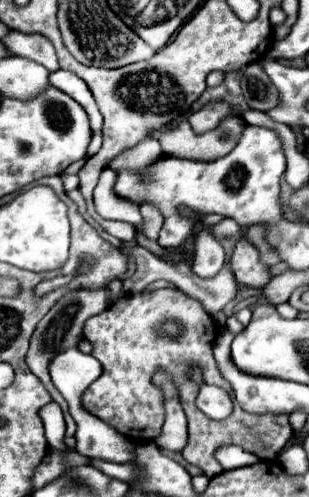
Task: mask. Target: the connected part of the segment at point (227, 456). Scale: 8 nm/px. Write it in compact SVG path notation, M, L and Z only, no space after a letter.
M219 446L219 450L215 450L215 458L219 460L219 464L223 466L223 470L231 470L231 468L239 468L239 466L247 466L247 464L257 464L259 458L255 454L245 452L239 446Z

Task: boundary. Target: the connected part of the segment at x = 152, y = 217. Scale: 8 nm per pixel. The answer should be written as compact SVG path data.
M141 204L141 216L143 216L143 222L135 226L136 232L145 236L147 240L157 240L161 224L163 224L163 216L159 214L157 208L149 204Z

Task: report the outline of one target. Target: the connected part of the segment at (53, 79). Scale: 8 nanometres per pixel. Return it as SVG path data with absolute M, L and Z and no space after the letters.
M55 70L55 72L49 74L49 82L51 82L55 88L63 90L65 94L69 94L73 100L77 100L77 102L85 108L85 112L89 114L89 118L91 118L91 128L93 128L93 130L101 130L101 124L103 124L101 112L99 112L93 96L91 96L91 90L85 86L85 82L83 82L79 76L75 76L73 72Z

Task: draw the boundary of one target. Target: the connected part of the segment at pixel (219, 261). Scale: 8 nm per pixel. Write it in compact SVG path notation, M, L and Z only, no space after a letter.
M201 232L195 240L193 272L197 276L217 276L225 264L225 252L209 232Z

